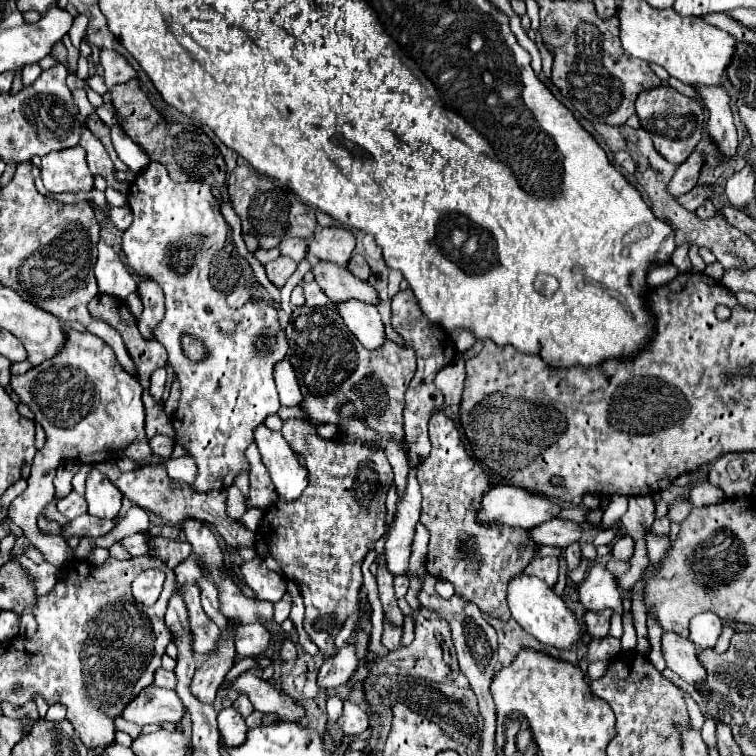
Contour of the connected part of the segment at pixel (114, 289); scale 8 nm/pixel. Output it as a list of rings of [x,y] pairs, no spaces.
[[[102,237],[98,241],[96,281],[98,281],[100,293],[114,295],[118,299],[126,299],[130,293],[136,291],[136,281],[132,273],[124,267],[118,253],[110,245],[106,245]]]

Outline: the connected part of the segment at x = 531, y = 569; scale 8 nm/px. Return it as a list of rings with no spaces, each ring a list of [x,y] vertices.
[[[536,557],[524,569],[524,575],[538,577],[538,579],[546,581],[552,587],[556,583],[556,579],[558,579],[558,559],[556,557]]]

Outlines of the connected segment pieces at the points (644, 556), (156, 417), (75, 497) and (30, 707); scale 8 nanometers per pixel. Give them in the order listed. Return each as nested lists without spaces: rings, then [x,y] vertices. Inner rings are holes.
[[[638,539],[634,547],[634,557],[630,557],[628,561],[610,561],[606,567],[614,569],[620,583],[620,591],[622,591],[622,589],[630,589],[630,585],[634,585],[642,577],[648,565],[650,565],[650,559],[644,547],[644,539]]]
[[[146,389],[144,405],[150,407],[150,413],[146,413],[146,435],[154,437],[154,435],[162,433],[162,435],[168,435],[172,441],[176,441],[176,431],[172,427],[172,419],[164,413],[162,403],[156,401],[148,389]]]
[[[72,491],[70,495],[66,495],[64,499],[58,501],[58,511],[62,515],[66,515],[68,519],[76,519],[76,517],[84,515],[86,509],[88,509],[88,503],[86,503],[84,495],[80,495],[76,491]]]
[[[4,701],[4,703],[2,703],[2,713],[4,713],[6,717],[12,717],[12,719],[22,719],[26,727],[30,727],[32,721],[38,721],[38,719],[40,719],[34,701],[28,701],[28,703],[20,705],[20,707],[14,707],[14,705],[10,705],[10,703]]]

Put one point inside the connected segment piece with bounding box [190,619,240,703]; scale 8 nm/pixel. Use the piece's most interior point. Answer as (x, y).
(209, 677)

